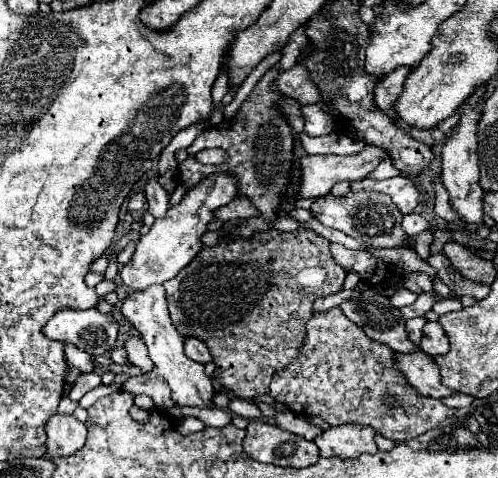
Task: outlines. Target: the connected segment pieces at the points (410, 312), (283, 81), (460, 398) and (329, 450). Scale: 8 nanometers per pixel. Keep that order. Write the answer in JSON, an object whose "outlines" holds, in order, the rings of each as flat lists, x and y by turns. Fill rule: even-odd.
{"outlines":[[[435,291,421,293,413,305,401,309,401,315,403,315,405,319,421,317,421,315,425,315,425,313,429,313,429,311,433,309,433,303,439,303,439,301,443,301,443,299,447,299,447,297,439,297]],[[297,63,295,67,291,67,289,71,283,71,279,75,277,89,283,95,293,97,303,105,313,105,313,103,321,103,323,101,323,97,319,95,319,89,311,81,311,75,309,75,307,67,301,65,301,63]],[[457,394,451,397,442,398,441,401,445,403,448,407,458,409,461,407,469,406,473,401,474,397,467,394]],[[345,423,325,429,321,435,317,435,315,443,321,451,321,457,339,455,345,459,357,459,363,453,375,455,375,429,361,425,361,423]]]}

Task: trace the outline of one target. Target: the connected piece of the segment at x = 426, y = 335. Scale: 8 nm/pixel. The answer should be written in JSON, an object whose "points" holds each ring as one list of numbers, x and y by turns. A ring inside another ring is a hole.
{"points":[[433,321,433,323,427,323,423,327,423,339,419,343,419,347,431,355,433,359,437,359,439,355,445,355,449,351,449,339,441,327,439,321]]}

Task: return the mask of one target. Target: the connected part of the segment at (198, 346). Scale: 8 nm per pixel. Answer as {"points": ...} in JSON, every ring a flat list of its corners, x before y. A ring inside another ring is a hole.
{"points":[[187,337,185,339,185,353,195,359,197,363,209,363,211,361,211,353,207,349,207,345,201,341,201,339,195,339,195,337]]}

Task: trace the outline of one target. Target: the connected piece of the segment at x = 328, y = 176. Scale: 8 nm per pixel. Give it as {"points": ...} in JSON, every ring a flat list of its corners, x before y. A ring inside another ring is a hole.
{"points":[[365,145,359,155,307,155,301,159,301,197,323,197,329,193,329,189,339,181,361,181,365,179,387,155,383,147,377,145]]}

